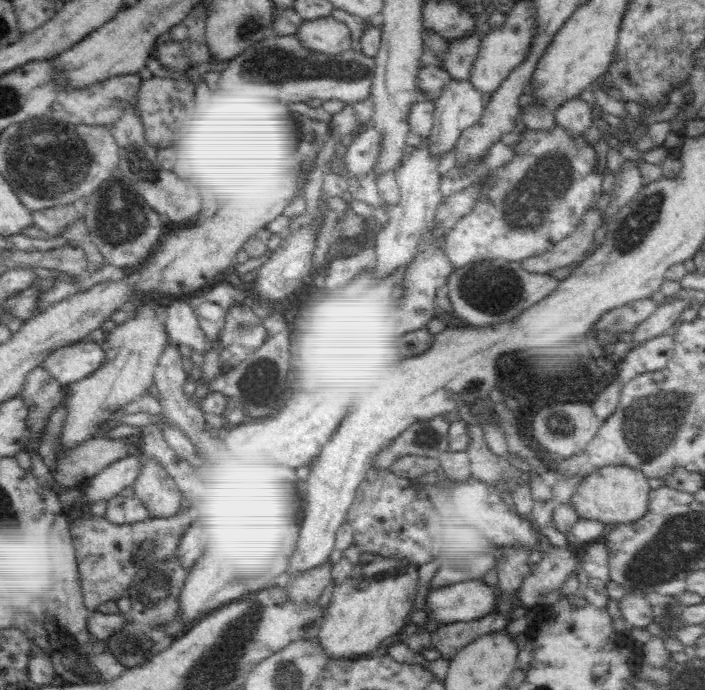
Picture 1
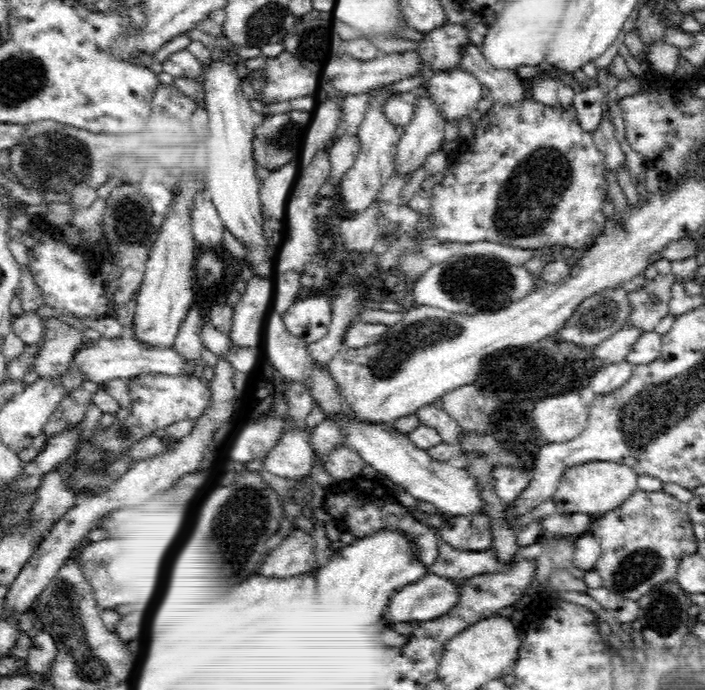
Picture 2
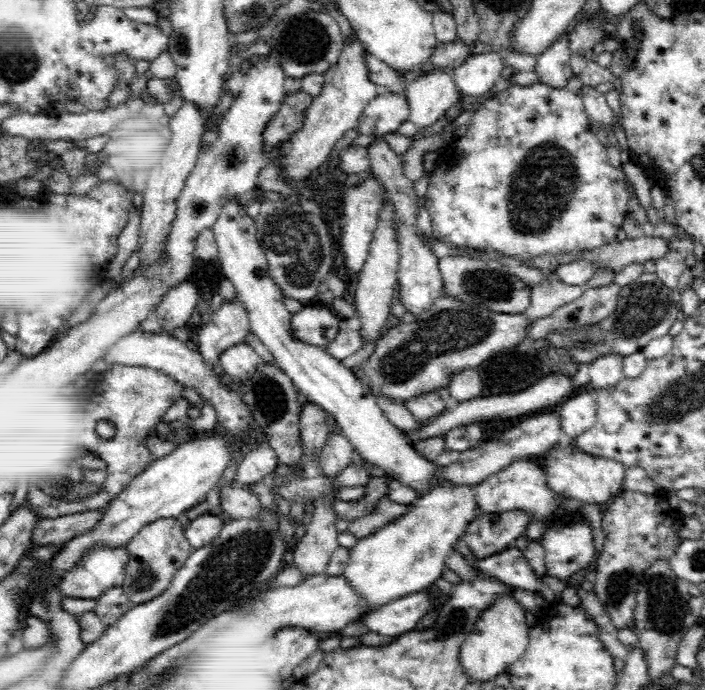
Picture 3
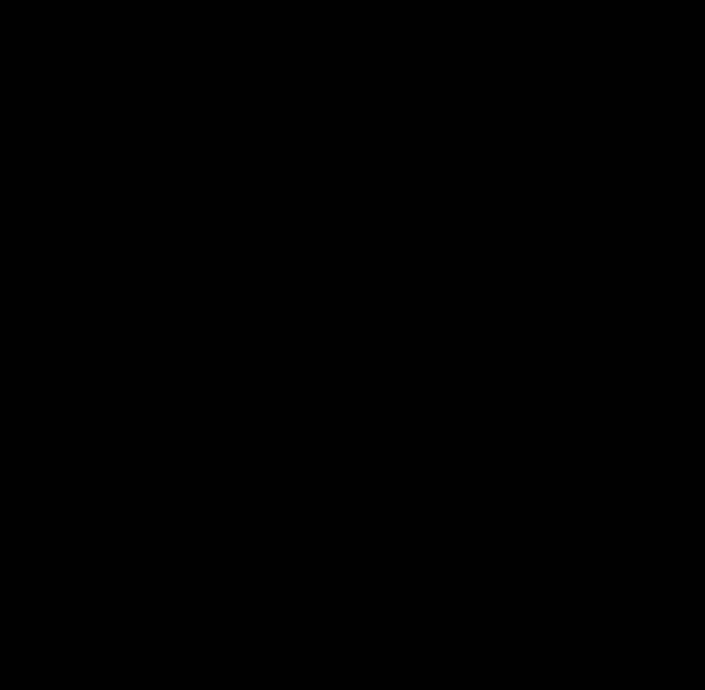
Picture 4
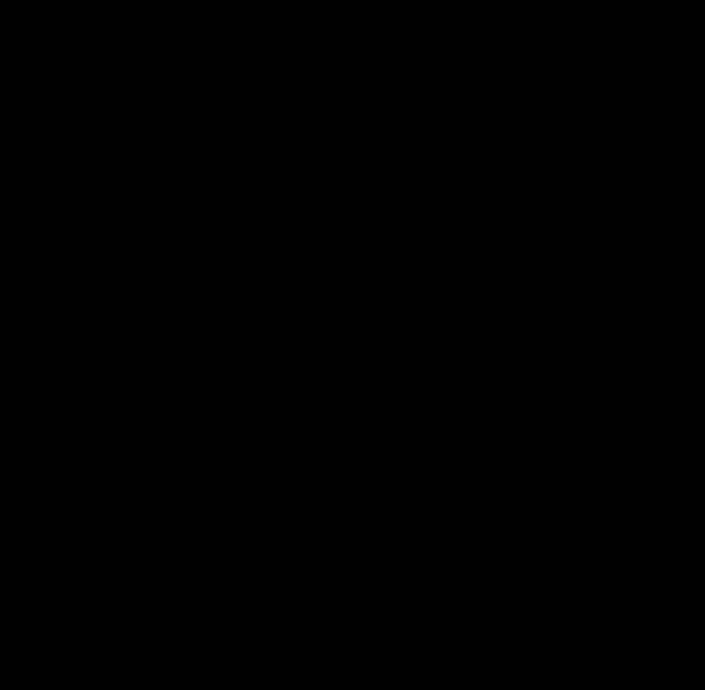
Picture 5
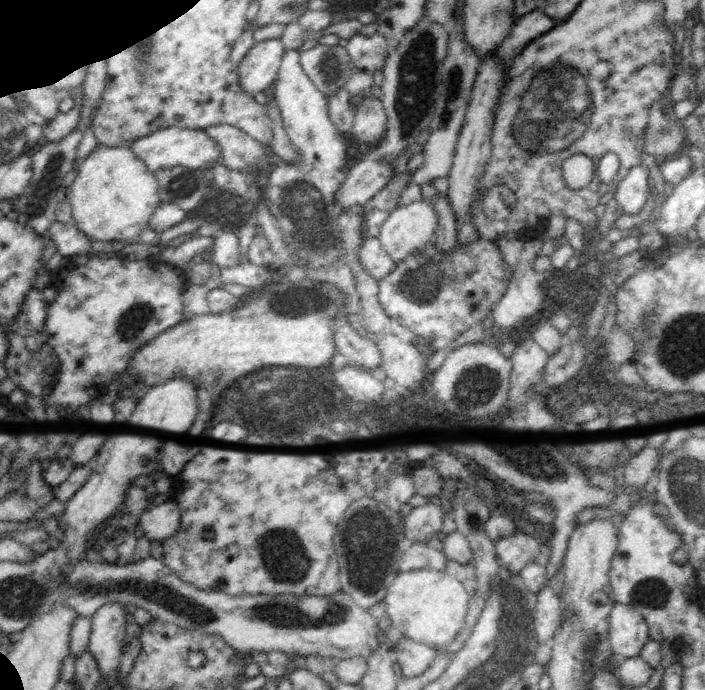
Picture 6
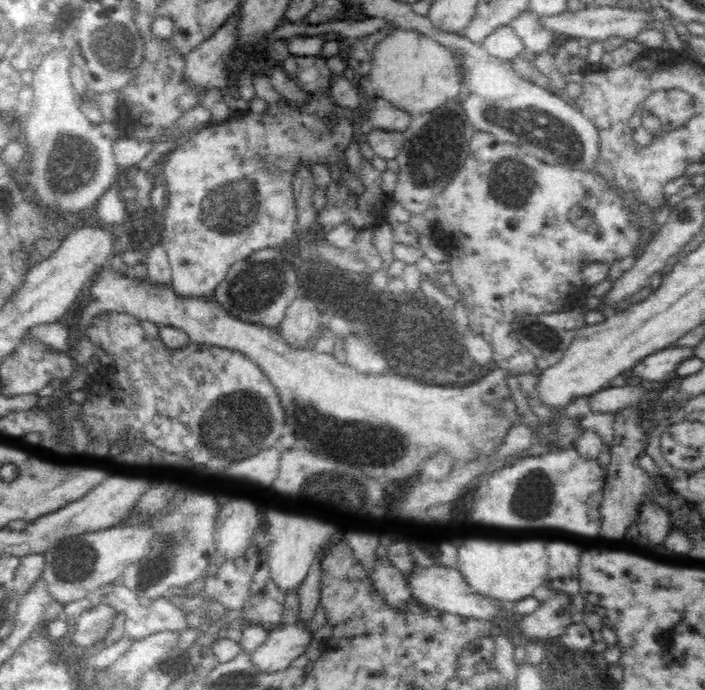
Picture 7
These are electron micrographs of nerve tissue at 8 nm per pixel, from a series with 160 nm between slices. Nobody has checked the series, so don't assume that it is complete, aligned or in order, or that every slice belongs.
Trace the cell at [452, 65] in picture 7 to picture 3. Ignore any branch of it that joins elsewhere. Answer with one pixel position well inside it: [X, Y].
[394, 29]

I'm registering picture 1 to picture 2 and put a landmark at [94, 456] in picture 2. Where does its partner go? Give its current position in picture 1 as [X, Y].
[77, 451]

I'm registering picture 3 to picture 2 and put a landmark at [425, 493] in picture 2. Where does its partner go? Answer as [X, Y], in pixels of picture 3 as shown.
[441, 498]

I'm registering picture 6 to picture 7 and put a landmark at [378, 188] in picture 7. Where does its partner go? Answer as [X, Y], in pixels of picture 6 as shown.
[402, 481]

